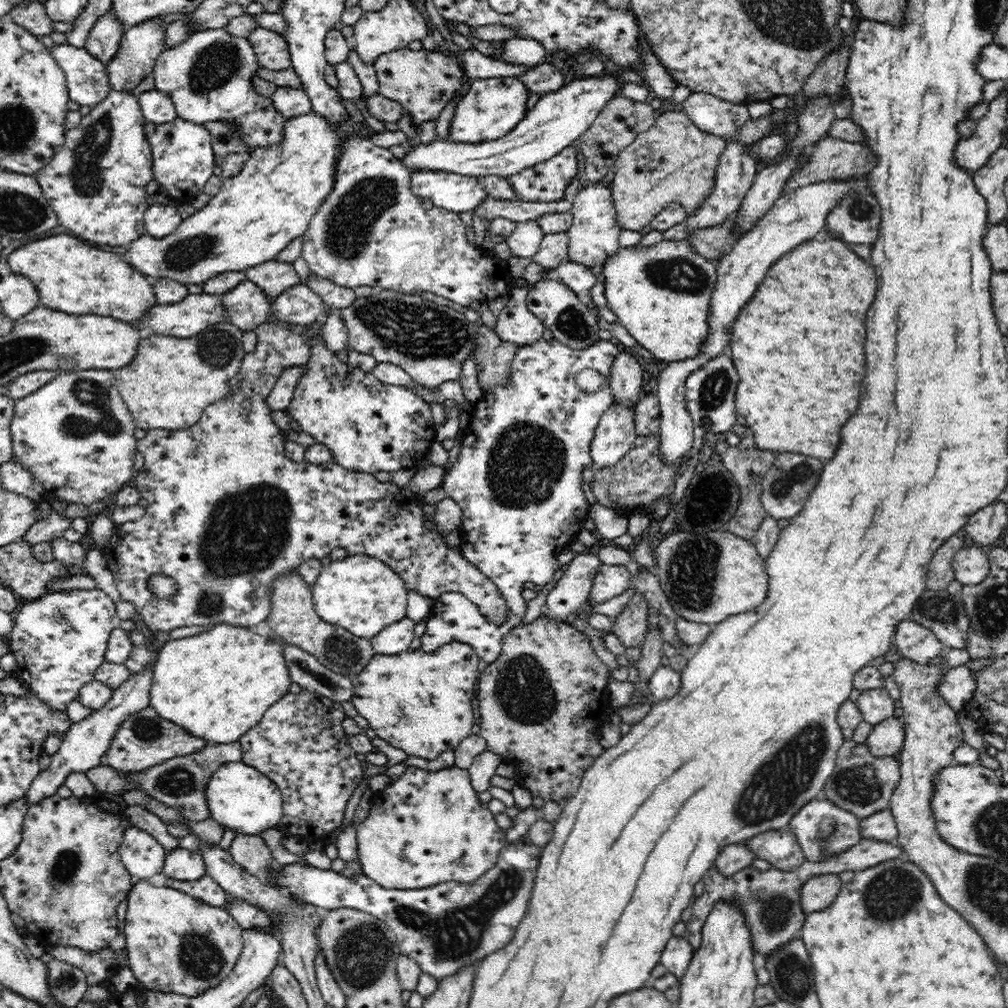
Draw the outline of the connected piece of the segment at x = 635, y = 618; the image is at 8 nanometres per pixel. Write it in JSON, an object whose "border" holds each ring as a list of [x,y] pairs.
{"border":[[[637,592],[630,598],[623,612],[616,617],[611,630],[626,648],[640,647],[644,642],[648,629],[649,607],[644,594]]]}

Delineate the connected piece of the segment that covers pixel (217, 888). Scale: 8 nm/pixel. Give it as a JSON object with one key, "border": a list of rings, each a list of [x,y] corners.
{"border":[[[207,874],[192,881],[166,878],[166,887],[178,889],[215,907],[223,908],[228,898],[227,892]]]}

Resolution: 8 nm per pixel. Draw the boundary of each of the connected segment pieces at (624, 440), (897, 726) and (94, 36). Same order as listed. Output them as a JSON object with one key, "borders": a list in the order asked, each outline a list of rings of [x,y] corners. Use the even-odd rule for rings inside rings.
{"borders":[[[[612,403],[604,411],[590,444],[594,468],[614,466],[632,448],[637,437],[634,410],[624,403]]],[[[891,717],[873,725],[866,745],[872,756],[896,757],[904,743],[904,722],[902,718]]],[[[112,10],[101,15],[90,29],[83,48],[106,64],[120,50],[122,34],[127,28],[117,20]]]]}

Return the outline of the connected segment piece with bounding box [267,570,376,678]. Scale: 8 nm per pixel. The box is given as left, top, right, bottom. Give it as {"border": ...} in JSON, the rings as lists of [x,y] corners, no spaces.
{"border":[[[296,570],[276,576],[272,582],[270,603],[272,603],[272,608],[270,608],[267,621],[273,634],[276,634],[284,643],[309,652],[332,672],[353,678],[364,670],[376,654],[371,640],[353,636],[341,626],[328,624],[319,618],[314,610],[311,588]]]}

